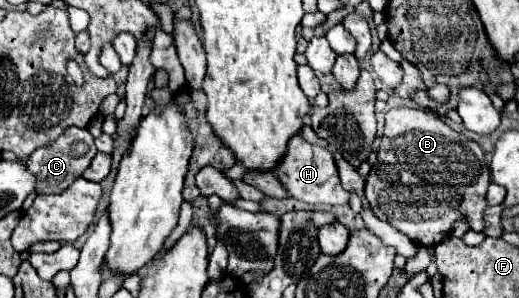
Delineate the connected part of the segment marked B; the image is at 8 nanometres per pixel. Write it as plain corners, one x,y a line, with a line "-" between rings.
401,106
385,114
377,162
365,178
365,198
379,220
389,222
415,244
439,244
463,220
471,230
485,232
487,182
489,168
477,142
451,130
433,110

